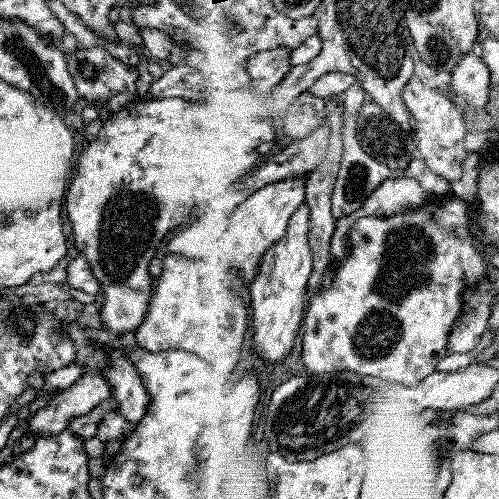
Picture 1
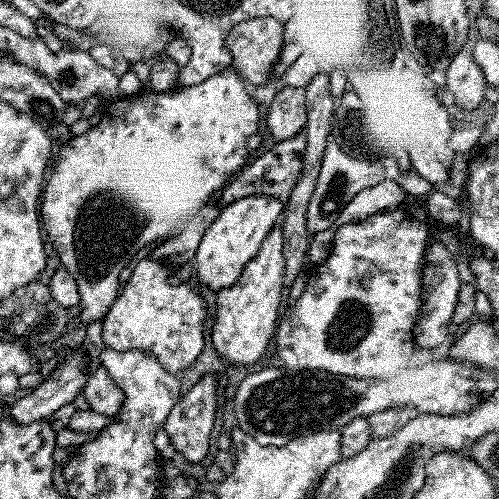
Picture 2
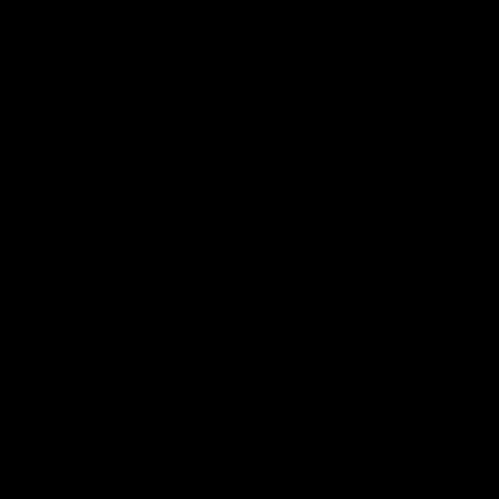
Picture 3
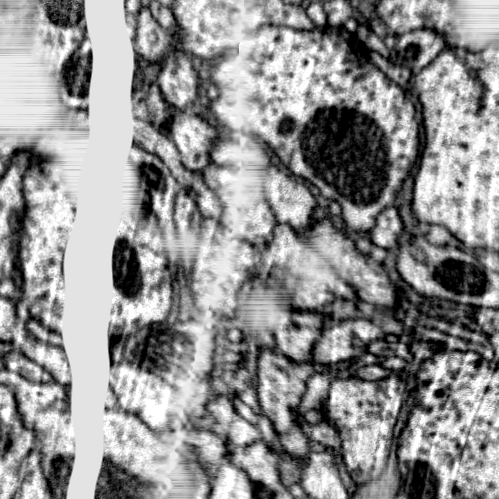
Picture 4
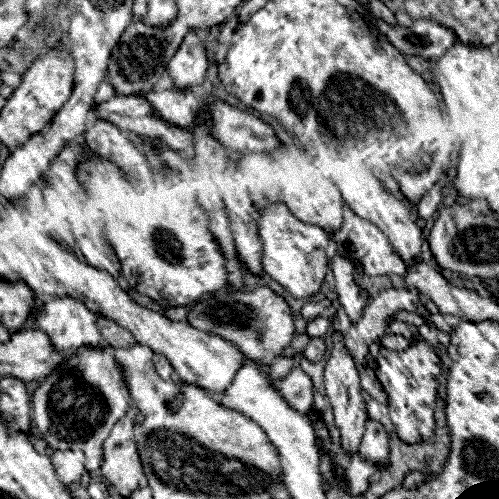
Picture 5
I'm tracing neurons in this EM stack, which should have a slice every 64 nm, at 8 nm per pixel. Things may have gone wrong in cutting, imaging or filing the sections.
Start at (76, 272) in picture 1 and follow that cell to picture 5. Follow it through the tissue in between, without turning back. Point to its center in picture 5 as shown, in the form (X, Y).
(431, 202)

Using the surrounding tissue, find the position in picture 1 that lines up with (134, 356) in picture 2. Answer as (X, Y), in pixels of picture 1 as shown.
(172, 362)

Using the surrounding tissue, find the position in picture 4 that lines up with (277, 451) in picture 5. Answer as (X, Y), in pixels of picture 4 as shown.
(195, 461)

